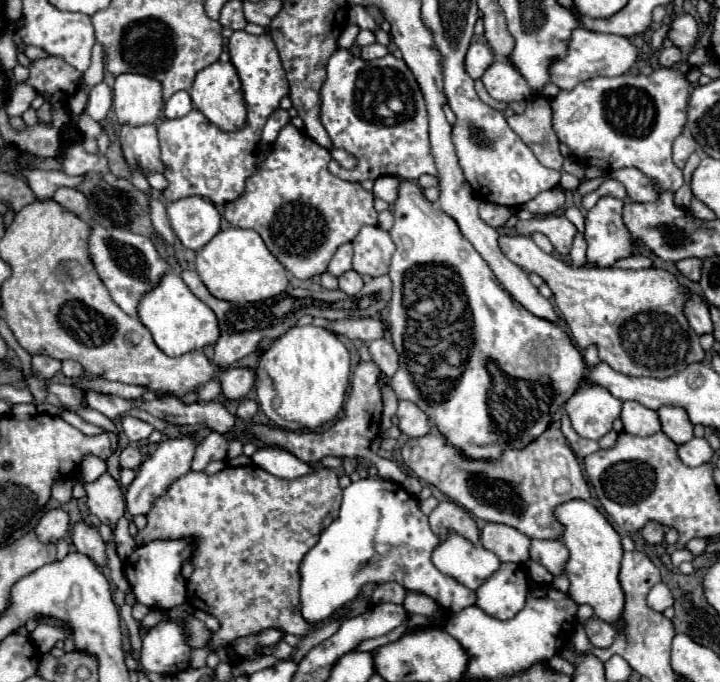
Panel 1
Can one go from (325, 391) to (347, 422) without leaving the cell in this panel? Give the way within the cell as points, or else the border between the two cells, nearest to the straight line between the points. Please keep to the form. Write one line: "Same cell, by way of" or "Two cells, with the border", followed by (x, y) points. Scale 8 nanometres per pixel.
Two cells, with the border (285, 429), (318, 431), (321, 428), (325, 428), (332, 421), (335, 421), (338, 415), (342, 413), (344, 401), (346, 401), (354, 364)

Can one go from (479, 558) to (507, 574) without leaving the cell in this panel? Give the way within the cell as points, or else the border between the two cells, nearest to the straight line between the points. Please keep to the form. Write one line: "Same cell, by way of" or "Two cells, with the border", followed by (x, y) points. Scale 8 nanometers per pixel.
Two cells, with the border (474, 591), (477, 591), (482, 581), (485, 581), (486, 577), (494, 574), (502, 563)

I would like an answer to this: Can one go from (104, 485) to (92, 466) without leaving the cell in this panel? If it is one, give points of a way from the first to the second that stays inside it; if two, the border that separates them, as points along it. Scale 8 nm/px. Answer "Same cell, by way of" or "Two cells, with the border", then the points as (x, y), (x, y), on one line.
Two cells, with the border (77, 475), (85, 482), (94, 482), (107, 471)

